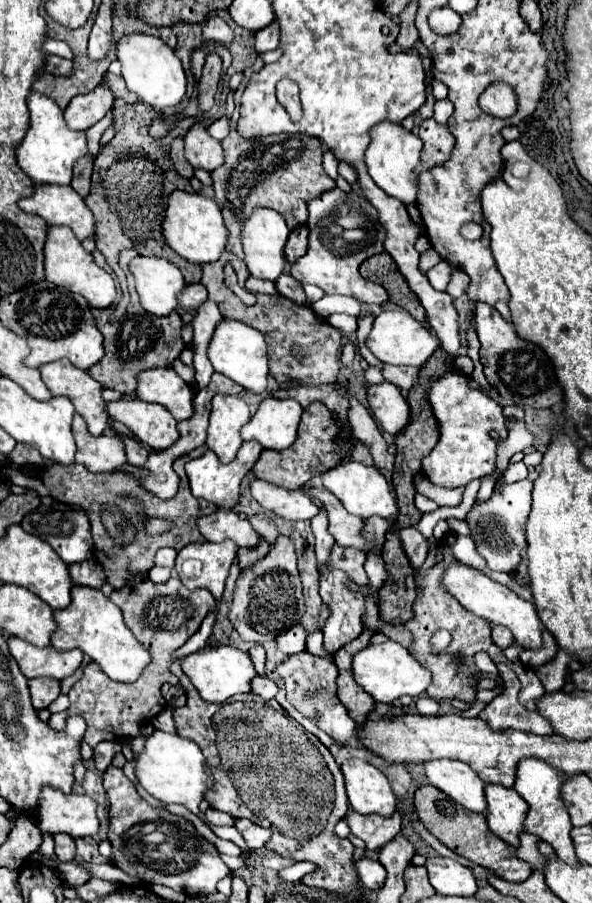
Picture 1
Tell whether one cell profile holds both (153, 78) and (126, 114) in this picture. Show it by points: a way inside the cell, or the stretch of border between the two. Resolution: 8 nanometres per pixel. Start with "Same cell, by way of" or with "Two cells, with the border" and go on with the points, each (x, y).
Two cells, with the border (139, 102), (147, 103), (148, 105), (151, 105), (151, 108), (156, 108), (159, 110), (176, 108), (179, 104), (181, 104)

